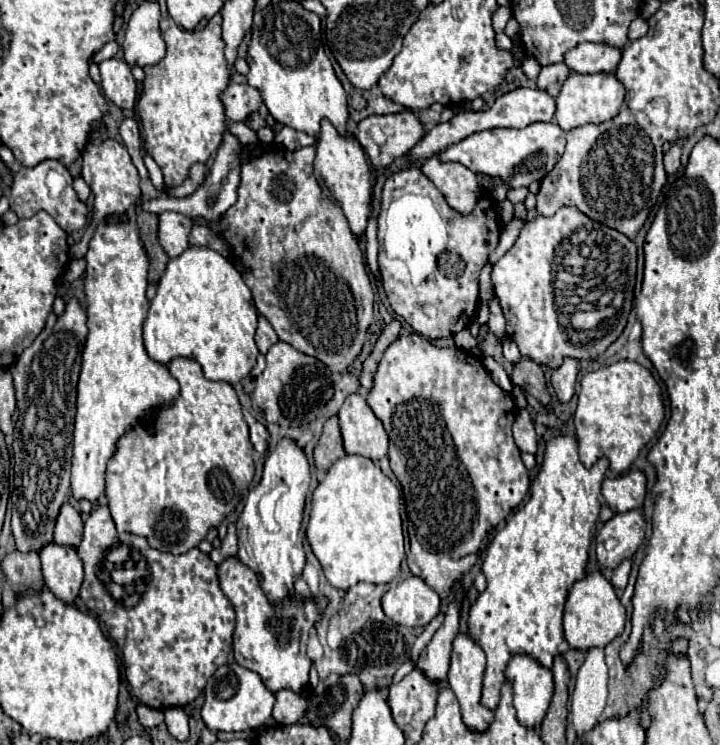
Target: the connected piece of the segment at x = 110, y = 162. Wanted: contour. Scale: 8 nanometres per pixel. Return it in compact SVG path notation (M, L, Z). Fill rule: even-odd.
M106 139L100 143L88 143L88 147L82 153L84 163L82 163L82 177L84 181L90 185L92 193L94 193L94 209L92 209L92 221L86 227L81 241L70 246L70 254L73 259L79 259L85 256L90 239L94 235L96 223L104 221L110 215L122 215L126 213L130 207L138 205L142 199L142 191L140 191L140 177L138 171L126 151L126 147L114 139Z

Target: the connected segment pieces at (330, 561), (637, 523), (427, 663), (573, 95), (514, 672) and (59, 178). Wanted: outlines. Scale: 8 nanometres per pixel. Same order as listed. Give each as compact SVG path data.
M366 457L338 459L312 495L306 537L332 587L346 591L360 581L390 583L398 577L404 559L398 487Z
M640 511L616 513L595 537L596 556L602 567L614 569L620 561L630 559L644 541L646 523Z
M454 601L448 605L446 619L442 627L434 633L432 641L424 647L420 653L420 659L416 663L416 669L420 669L428 679L434 683L440 683L440 687L448 687L448 667L450 667L450 655L452 655L452 641L458 635L458 609L460 601Z
M572 73L564 85L560 95L556 97L556 123L564 129L570 131L574 127L580 127L584 123L604 123L610 121L618 115L620 105L624 103L624 87L622 83L610 73L594 73L594 75L580 75Z
M514 655L506 669L506 679L514 689L514 707L524 727L540 729L554 693L552 671L530 655Z
M54 159L42 161L36 167L20 167L14 175L14 183L10 187L8 201L10 201L10 209L16 211L16 215L20 219L32 217L34 213L38 213L42 209L42 211L50 213L66 233L82 229L88 221L88 209L76 197L76 193L72 189L72 175L60 161L54 161Z

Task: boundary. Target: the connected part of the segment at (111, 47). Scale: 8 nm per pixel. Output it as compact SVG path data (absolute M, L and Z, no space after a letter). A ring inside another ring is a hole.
M110 41L110 43L106 43L106 45L92 57L92 61L94 61L94 63L102 63L104 59L112 59L116 53L118 53L118 43L116 43L116 41Z

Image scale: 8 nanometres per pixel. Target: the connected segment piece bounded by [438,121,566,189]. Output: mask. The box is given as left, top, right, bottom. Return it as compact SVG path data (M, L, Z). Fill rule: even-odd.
M550 121L550 123L532 123L524 129L480 131L440 151L438 159L442 163L458 161L468 169L472 169L474 173L500 177L510 187L518 189L518 187L528 187L532 181L540 181L548 171L552 171L552 167L564 153L564 145L566 145L566 133L556 123Z

